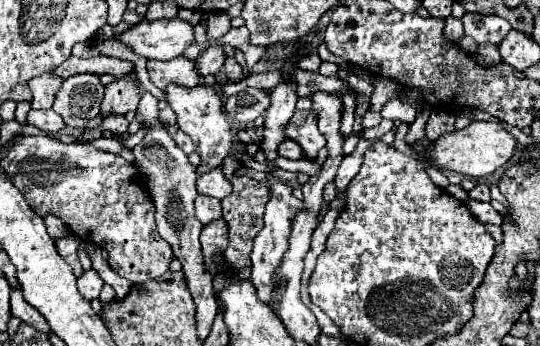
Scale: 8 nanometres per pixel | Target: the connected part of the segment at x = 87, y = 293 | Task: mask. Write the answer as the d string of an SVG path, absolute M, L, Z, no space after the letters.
M85 271L79 279L77 279L77 289L79 293L87 299L87 301L93 301L99 297L99 291L103 287L103 279L97 275L97 271Z

